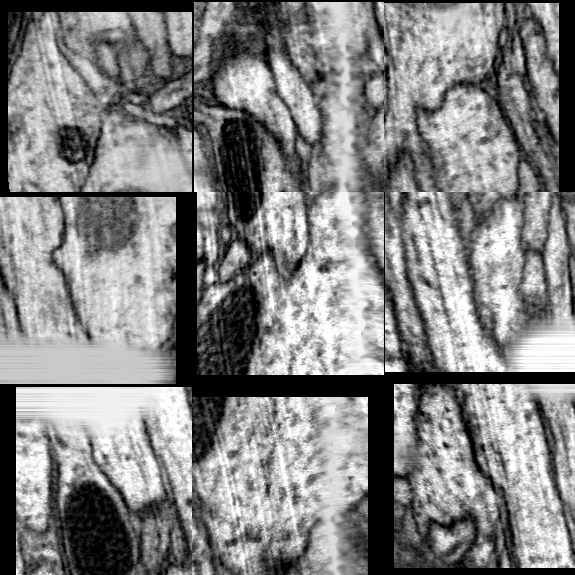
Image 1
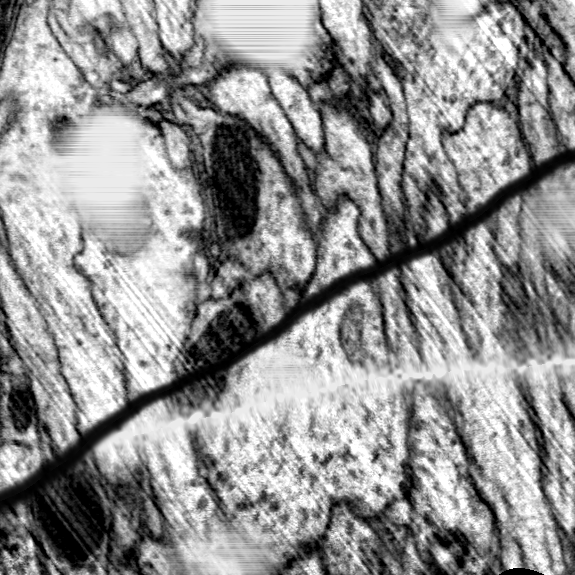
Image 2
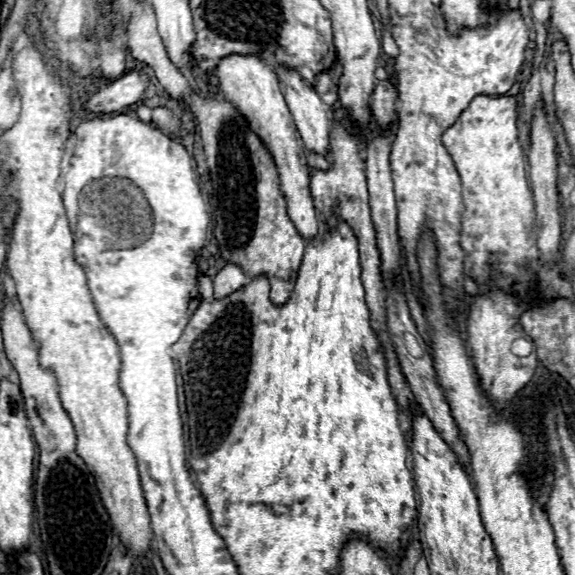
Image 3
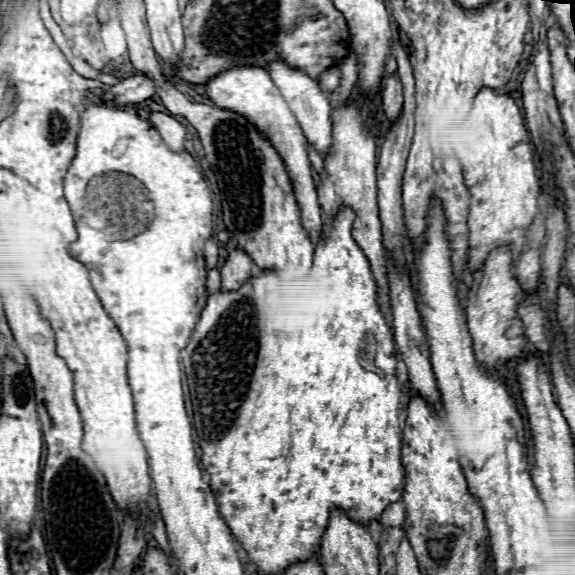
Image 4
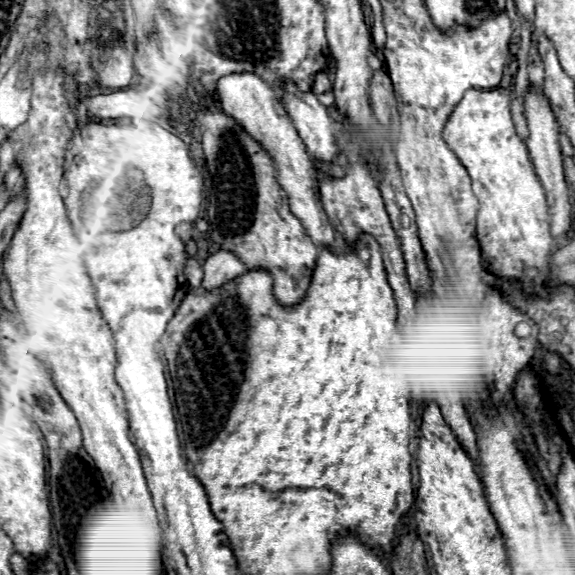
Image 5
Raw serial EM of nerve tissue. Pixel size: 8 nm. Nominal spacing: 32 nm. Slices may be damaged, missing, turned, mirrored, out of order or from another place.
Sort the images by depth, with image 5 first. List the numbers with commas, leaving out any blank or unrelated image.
5, 3, 4, 2, 1

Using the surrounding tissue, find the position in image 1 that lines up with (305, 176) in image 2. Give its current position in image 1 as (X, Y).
(301, 173)

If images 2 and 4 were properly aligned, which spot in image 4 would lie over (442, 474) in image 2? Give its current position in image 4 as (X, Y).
(435, 470)

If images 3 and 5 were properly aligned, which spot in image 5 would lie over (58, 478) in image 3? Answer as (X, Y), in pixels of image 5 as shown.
(69, 476)

